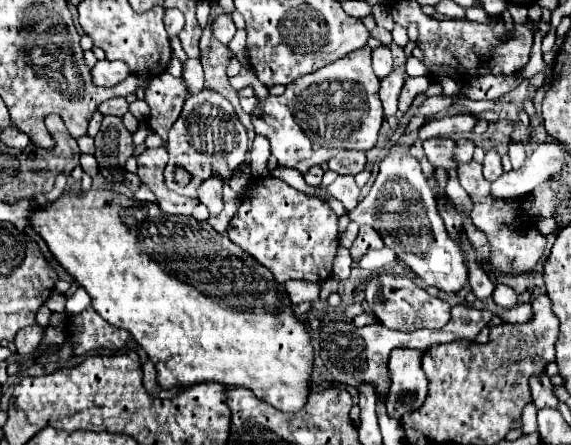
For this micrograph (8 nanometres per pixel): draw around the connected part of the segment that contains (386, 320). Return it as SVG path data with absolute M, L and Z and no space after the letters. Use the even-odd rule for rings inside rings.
M378 275L366 287L366 301L380 323L394 331L416 331L416 329L440 329L450 321L450 305L438 297L426 293L426 289L412 283L410 277L402 275Z

